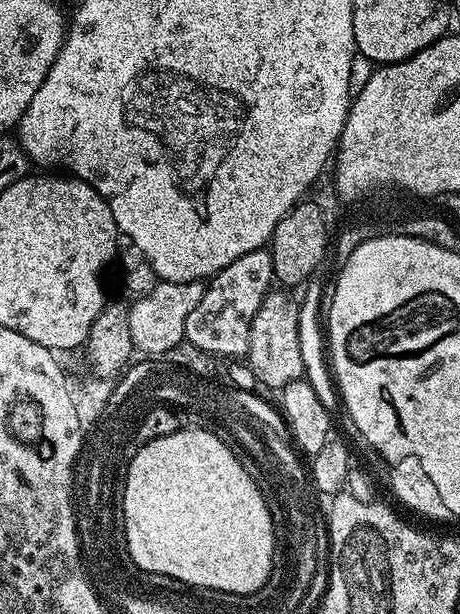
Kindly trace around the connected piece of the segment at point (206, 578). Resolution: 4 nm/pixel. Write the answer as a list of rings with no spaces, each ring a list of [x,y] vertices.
[[[188,426],[188,428],[178,427],[166,436],[155,437],[151,441],[147,441],[137,450],[125,469],[124,493],[125,541],[135,566],[139,566],[148,572],[169,576],[191,586],[214,588],[220,592],[234,592],[241,595],[257,591],[268,582],[268,576],[273,568],[273,548],[279,542],[278,537],[273,537],[273,520],[267,512],[267,507],[269,507],[268,501],[262,494],[259,486],[256,485],[256,482],[252,480],[251,474],[240,464],[239,458],[236,457],[231,448],[207,429],[194,426]]]

